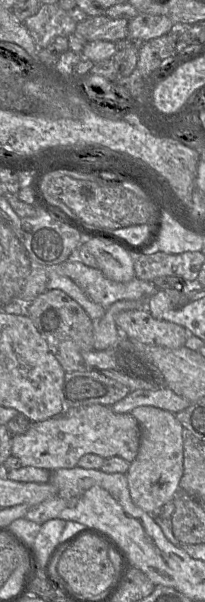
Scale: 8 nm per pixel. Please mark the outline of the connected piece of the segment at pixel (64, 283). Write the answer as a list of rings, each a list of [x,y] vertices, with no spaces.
[[[70,259],[62,264],[45,266],[48,275],[47,290],[59,289],[76,301],[92,321],[102,318],[106,310],[115,302],[122,300],[146,300],[156,293],[153,281],[144,281],[134,277],[126,283],[119,283],[106,278],[98,268],[91,268],[79,259]]]

